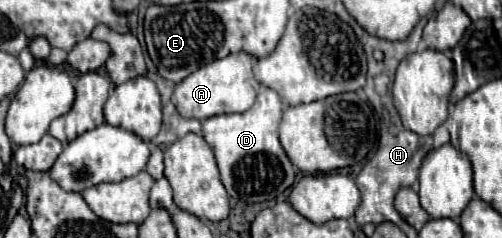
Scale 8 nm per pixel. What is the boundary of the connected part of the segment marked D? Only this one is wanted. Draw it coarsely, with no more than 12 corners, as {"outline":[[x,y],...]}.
{"outline":[[255,91],[241,114],[203,120],[227,194],[269,202],[295,178],[283,102]]}

